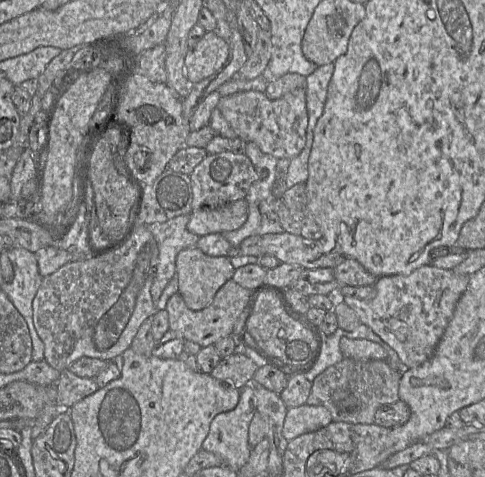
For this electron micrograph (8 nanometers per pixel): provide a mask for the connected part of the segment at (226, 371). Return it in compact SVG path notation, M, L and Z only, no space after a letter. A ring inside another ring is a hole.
M234 353L222 358L211 375L215 379L231 383L237 389L241 389L252 380L257 369L257 364L250 357Z

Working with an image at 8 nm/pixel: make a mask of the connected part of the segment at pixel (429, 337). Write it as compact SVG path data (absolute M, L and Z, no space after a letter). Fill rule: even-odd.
M428 264L408 275L378 278L374 284L377 294L371 300L345 296L343 301L356 312L361 323L370 327L397 353L404 368L414 368L433 356L468 283L468 275Z

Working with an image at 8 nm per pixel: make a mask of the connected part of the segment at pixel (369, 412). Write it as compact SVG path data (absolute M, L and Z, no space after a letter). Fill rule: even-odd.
M344 358L312 381L311 393L329 410L333 421L372 424L378 408L400 400L401 375L384 360Z

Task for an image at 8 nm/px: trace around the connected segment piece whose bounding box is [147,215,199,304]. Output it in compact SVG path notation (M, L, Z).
M181 215L163 223L152 223L147 226L159 250L155 278L150 290L155 304L175 275L177 254L186 248L197 246L199 236L187 230L189 219L190 215Z

